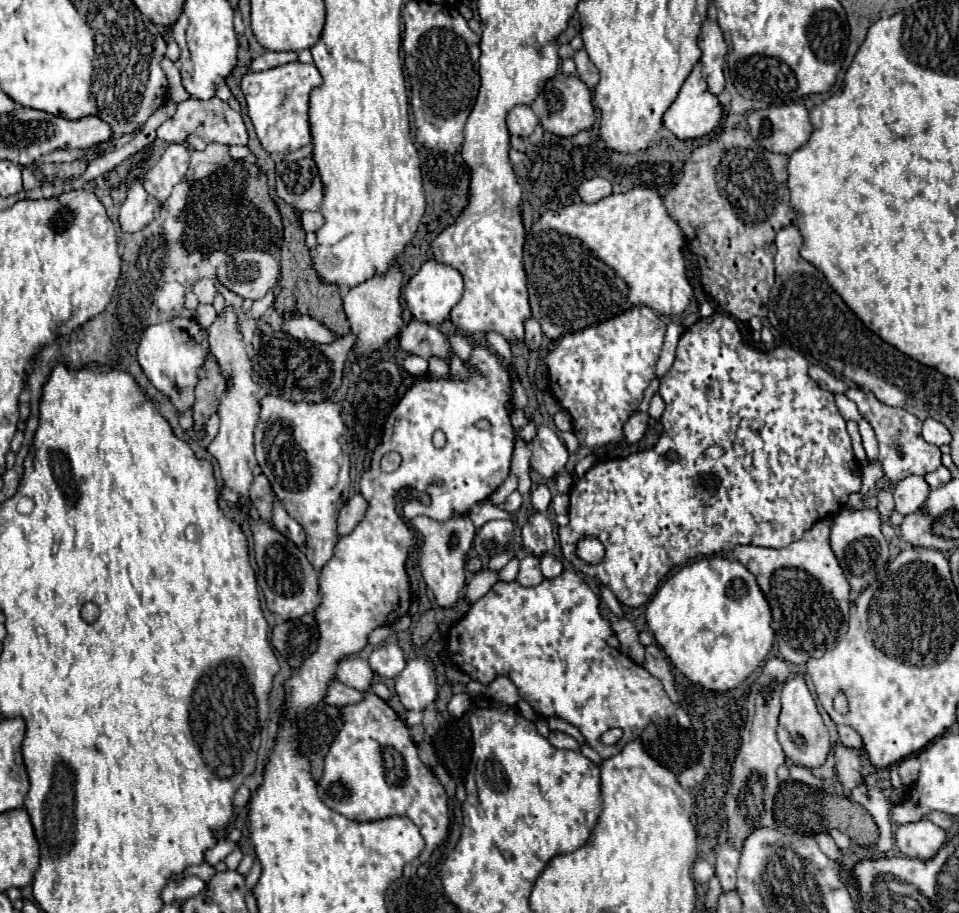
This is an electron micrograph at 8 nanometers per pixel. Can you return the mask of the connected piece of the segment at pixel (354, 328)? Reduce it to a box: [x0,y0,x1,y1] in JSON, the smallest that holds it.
[343,264,403,360]

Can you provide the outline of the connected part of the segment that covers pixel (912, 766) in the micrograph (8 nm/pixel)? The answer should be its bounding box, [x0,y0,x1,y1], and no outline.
[899,756,919,784]

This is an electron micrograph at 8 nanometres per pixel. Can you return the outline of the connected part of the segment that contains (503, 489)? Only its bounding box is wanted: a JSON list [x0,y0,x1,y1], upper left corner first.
[491,472,517,506]

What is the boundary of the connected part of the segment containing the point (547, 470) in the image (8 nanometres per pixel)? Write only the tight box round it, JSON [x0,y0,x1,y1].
[525,424,569,478]

